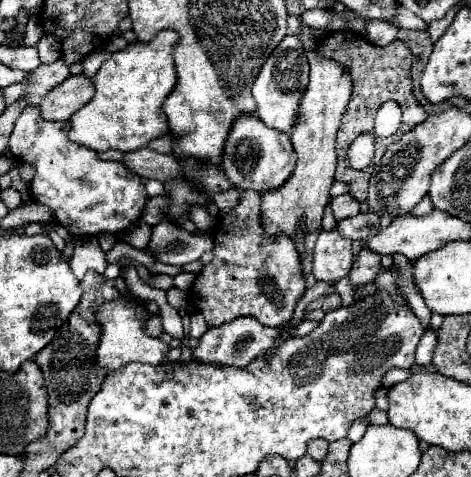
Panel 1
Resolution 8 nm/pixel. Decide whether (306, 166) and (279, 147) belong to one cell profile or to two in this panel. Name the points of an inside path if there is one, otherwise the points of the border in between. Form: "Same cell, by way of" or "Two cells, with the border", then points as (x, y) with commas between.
Two cells, with the border (263, 194), (267, 191), (279, 191), (290, 179), (290, 176), (293, 176), (297, 154), (294, 152), (290, 135)

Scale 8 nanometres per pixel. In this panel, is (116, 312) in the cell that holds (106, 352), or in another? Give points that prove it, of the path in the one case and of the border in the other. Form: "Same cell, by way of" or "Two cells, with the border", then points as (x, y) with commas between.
Same cell, by way of (116, 334)

